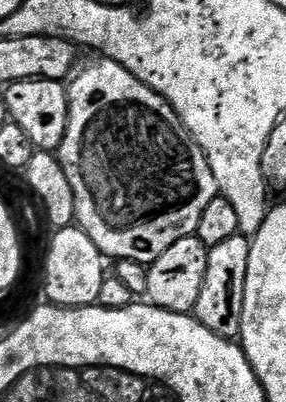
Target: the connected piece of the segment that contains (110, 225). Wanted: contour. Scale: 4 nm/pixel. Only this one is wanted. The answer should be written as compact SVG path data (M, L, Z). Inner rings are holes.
M99 56L95 60L96 62L89 63L83 71L80 69L70 79L67 86L69 124L65 128L65 140L58 148L57 157L65 168L65 176L69 176L69 184L73 184L75 222L79 229L87 233L89 240L93 240L93 244L97 244L97 248L108 259L124 258L150 264L157 260L157 256L161 256L161 252L173 248L173 244L177 244L177 240L198 235L201 212L205 212L209 200L220 197L219 185L213 176L213 168L209 168L209 160L205 156L205 152L193 140L193 136L187 131L185 124L181 124L177 112L173 112L171 105L160 94L149 89L144 82L137 80L137 76L133 76L128 70L121 68L121 64L117 64L112 58Z

